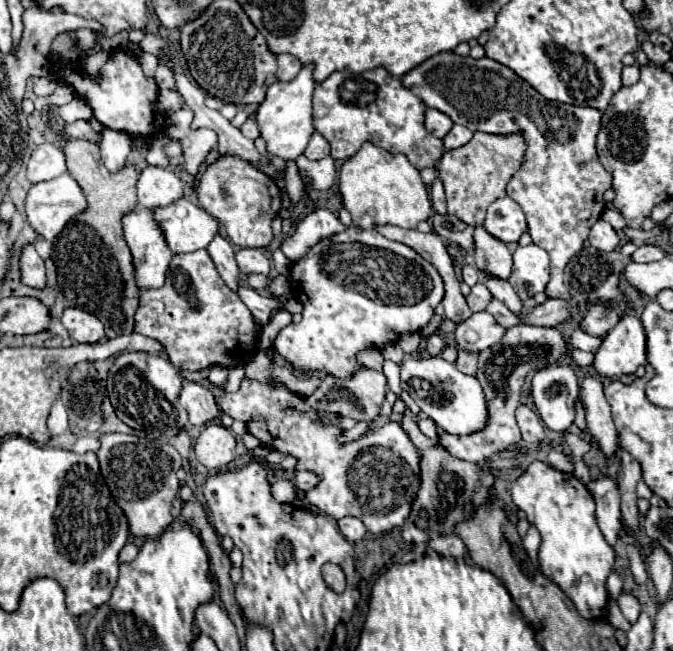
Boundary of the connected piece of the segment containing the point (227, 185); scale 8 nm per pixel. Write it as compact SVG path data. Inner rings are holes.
M220 155L220 159L206 165L206 171L202 173L202 177L196 179L196 199L198 199L198 205L206 213L216 217L226 227L228 237L234 245L238 247L268 247L270 245L272 241L270 223L274 215L278 215L278 211L282 209L282 191L272 177L264 175L264 171L254 167L250 161L238 155Z

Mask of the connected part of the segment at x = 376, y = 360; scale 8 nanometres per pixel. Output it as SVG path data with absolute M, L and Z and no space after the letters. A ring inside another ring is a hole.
M364 349L360 351L360 355L356 355L358 363L362 367L370 367L370 369L376 369L376 371L382 371L382 353L378 349Z

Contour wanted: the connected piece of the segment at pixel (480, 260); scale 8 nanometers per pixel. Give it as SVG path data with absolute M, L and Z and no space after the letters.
M476 227L474 241L476 241L476 253L474 253L476 267L496 279L506 281L512 271L512 253L508 251L508 247L502 241L488 235L484 227Z

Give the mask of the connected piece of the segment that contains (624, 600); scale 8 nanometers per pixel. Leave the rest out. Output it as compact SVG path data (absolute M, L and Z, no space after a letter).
M622 593L622 597L618 597L618 607L622 609L624 617L626 617L630 623L634 623L634 621L638 619L638 615L640 615L640 603L638 603L638 599L632 597L630 593Z

